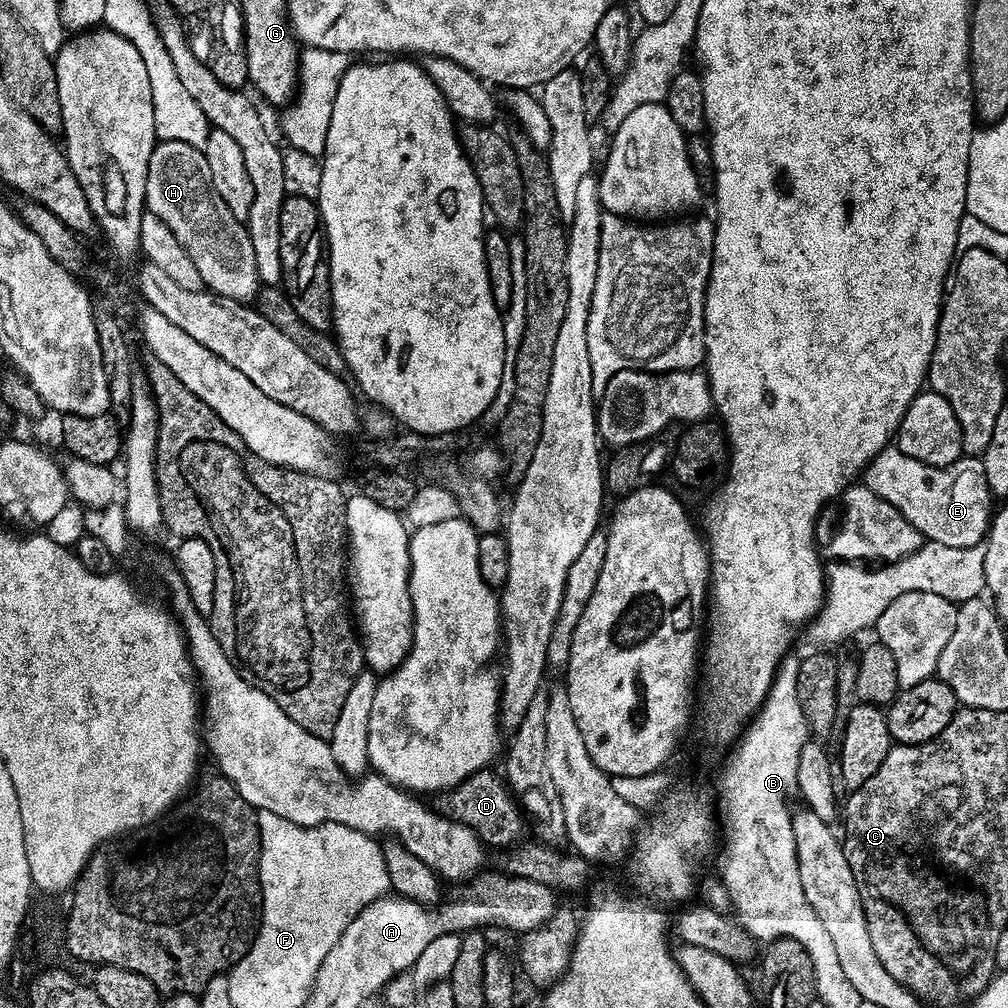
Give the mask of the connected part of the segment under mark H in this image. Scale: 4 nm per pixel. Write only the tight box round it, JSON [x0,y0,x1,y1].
[145,141,262,302]

